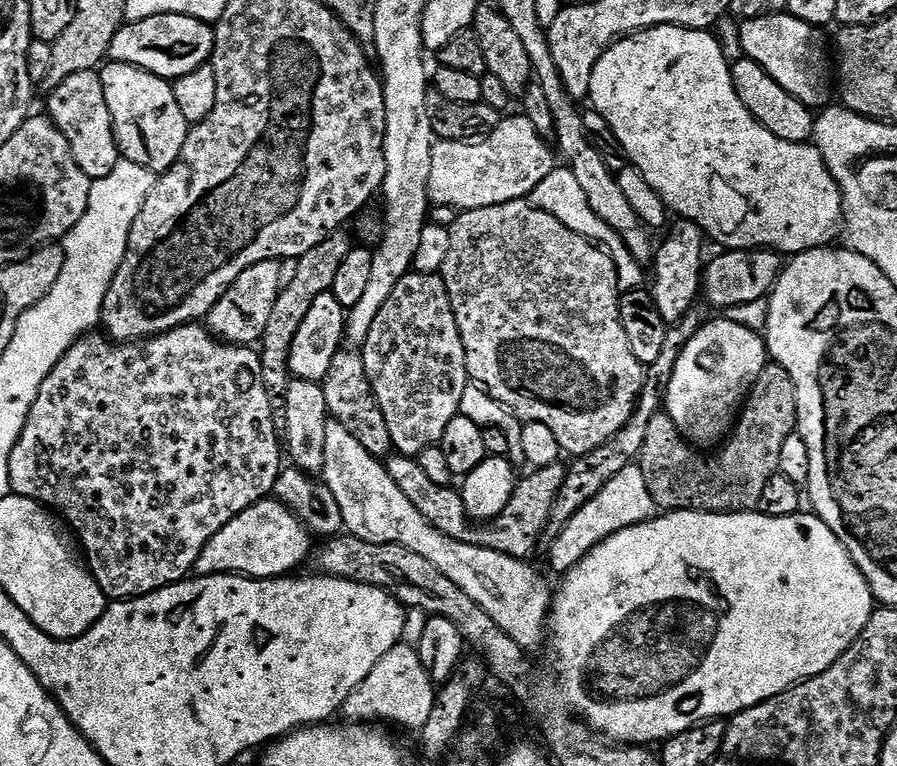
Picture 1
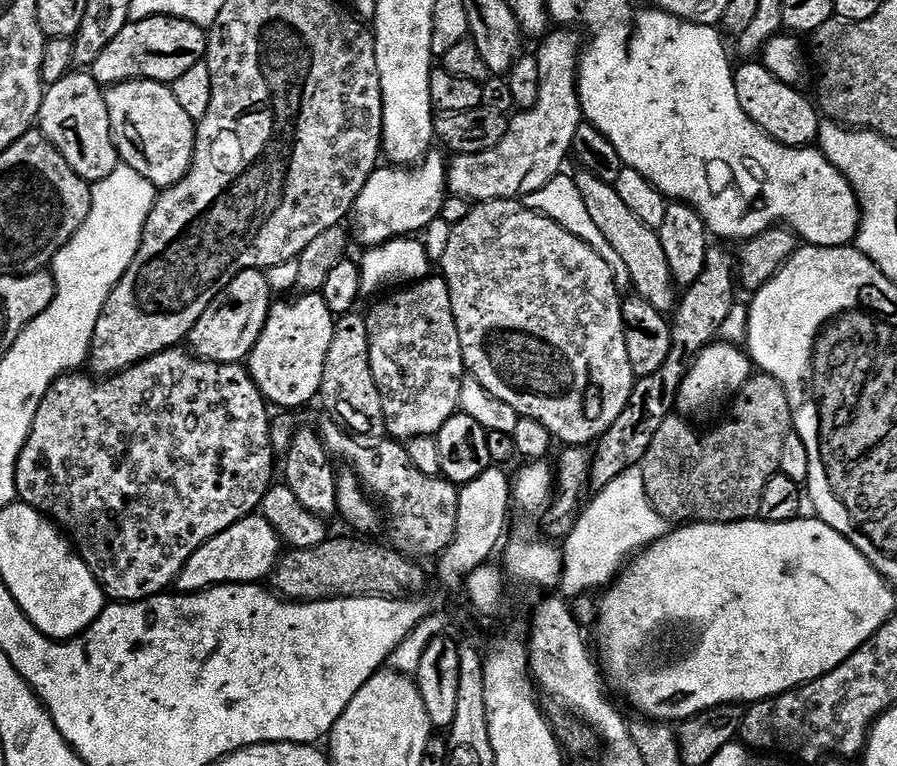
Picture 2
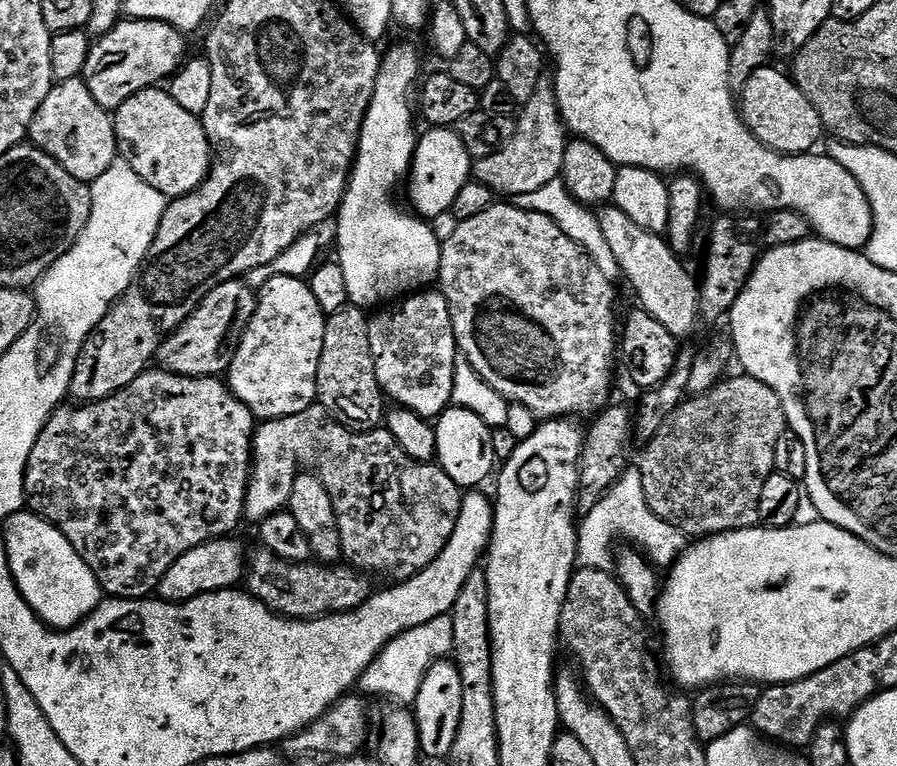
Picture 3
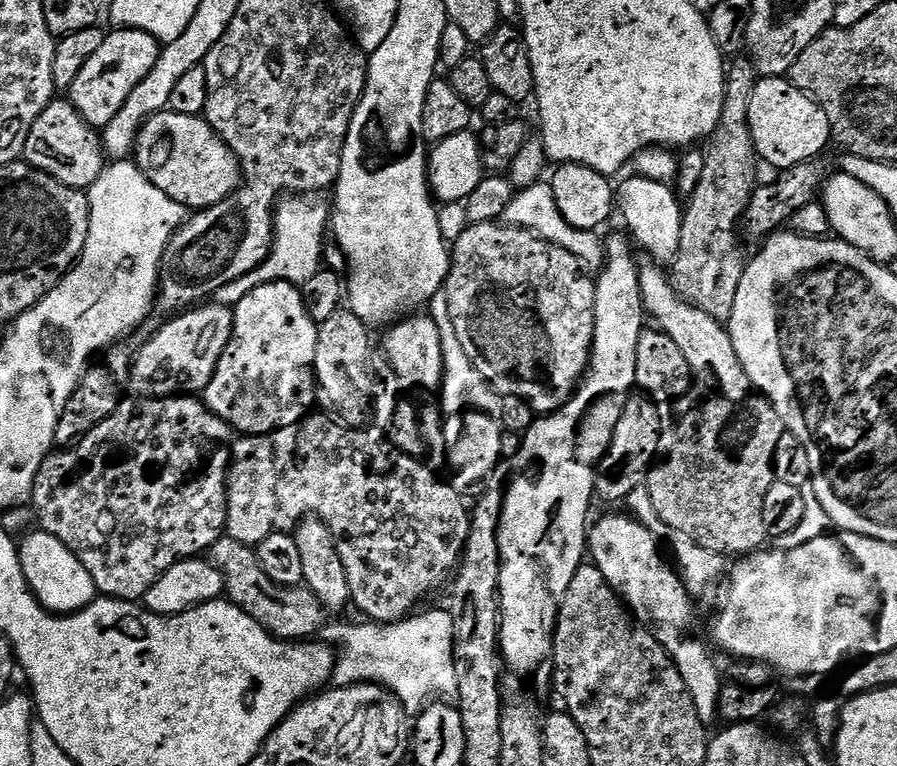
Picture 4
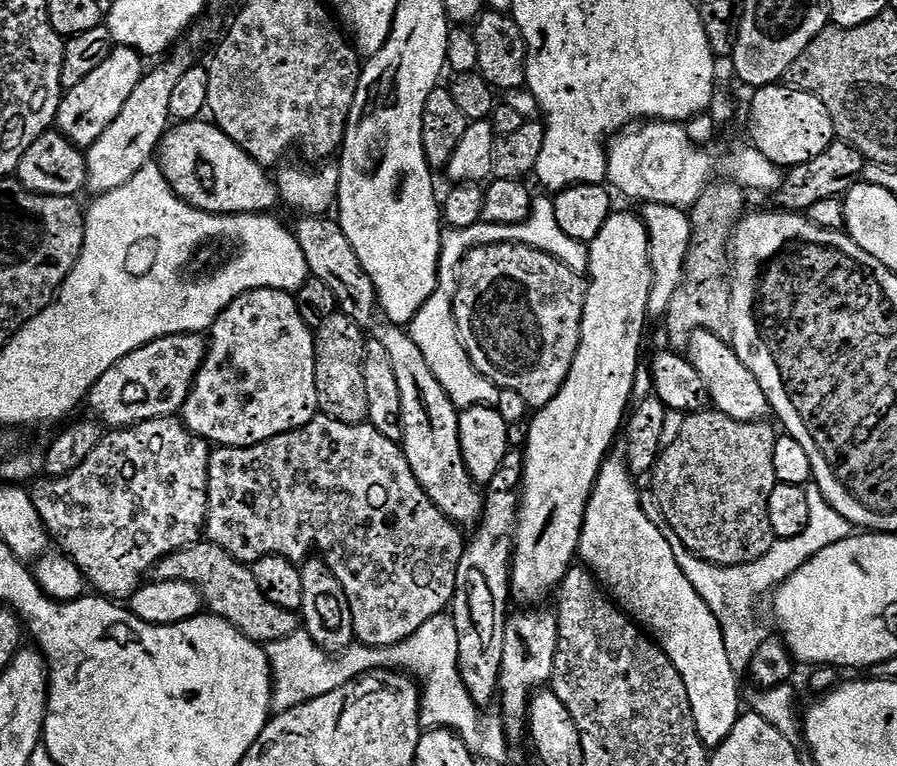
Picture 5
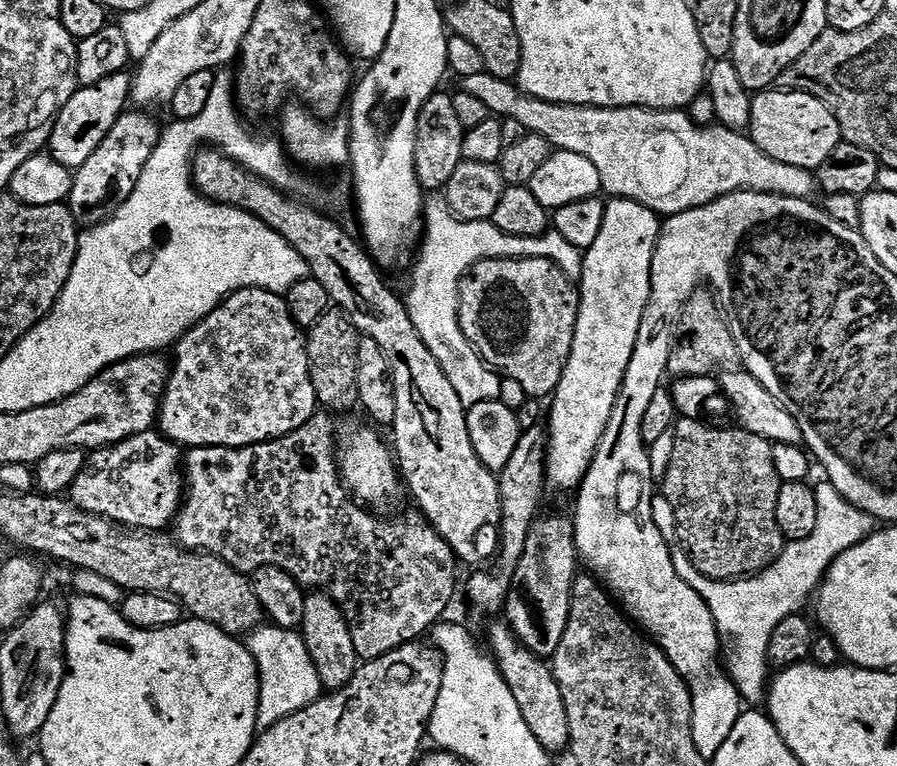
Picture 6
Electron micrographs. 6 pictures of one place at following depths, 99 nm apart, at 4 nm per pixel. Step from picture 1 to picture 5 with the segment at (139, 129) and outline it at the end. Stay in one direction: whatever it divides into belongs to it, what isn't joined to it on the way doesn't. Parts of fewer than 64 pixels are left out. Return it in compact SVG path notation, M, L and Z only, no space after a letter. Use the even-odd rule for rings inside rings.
M204 118L169 127L160 140L158 163L172 191L203 212L222 216L271 213L280 200L275 179L264 173L265 165L250 158L215 123Z

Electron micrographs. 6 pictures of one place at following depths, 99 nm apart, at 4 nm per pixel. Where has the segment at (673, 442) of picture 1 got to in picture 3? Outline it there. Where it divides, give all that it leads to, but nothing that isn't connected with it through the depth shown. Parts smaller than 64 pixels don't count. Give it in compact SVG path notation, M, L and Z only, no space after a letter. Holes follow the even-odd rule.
M747 374L739 375L734 377L733 380L730 380L730 378L721 379L710 391L693 395L679 404L674 412L665 418L661 429L654 434L652 440L646 444L643 449L645 450L644 457L638 461L638 467L642 474L642 490L646 494L646 502L650 502L650 510L654 510L654 514L658 514L658 518L670 522L670 526L674 526L688 538L715 536L717 532L733 532L739 528L751 528L759 525L758 502L762 498L762 486L766 486L766 478L770 478L777 471L776 447L779 446L784 432L786 433L784 407L778 398L778 394L774 394L774 390L770 390L770 386L766 386L766 382L758 382L758 378Z

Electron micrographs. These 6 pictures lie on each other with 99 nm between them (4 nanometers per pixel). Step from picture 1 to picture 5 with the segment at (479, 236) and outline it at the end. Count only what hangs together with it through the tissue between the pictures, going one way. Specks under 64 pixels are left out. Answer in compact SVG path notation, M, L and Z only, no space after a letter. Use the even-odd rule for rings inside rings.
M484 244L481 248L471 248L460 263L460 271L456 277L456 297L452 303L452 313L456 319L460 340L464 344L464 349L467 350L473 366L487 380L491 380L497 388L514 390L514 394L522 394L522 398L528 404L529 409L539 410L553 400L558 394L558 390L562 390L562 386L570 374L574 354L578 354L578 346L580 345L580 327L582 326L582 314L584 313L587 293L588 285L581 273L570 270L570 266L566 266L558 258L554 258L542 250L531 248L525 244Z

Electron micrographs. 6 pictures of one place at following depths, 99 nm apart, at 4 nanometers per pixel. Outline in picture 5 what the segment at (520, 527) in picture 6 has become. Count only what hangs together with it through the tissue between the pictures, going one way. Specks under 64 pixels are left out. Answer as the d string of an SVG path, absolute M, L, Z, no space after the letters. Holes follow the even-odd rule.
M510 450L494 478L483 489L484 514L467 541L456 575L450 615L458 634L458 670L466 690L478 706L497 699L502 670L504 621L509 615L512 587L512 554L516 551L516 527L520 521L520 493L524 487L524 453Z

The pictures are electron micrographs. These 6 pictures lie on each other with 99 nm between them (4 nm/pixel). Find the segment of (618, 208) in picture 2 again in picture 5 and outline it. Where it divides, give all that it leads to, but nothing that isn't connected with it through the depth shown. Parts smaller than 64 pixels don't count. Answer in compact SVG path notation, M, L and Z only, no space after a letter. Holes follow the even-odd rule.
M698 330L688 339L686 355L694 370L698 370L698 378L702 378L707 399L715 411L726 414L738 422L764 420L769 415L768 399L758 378L750 374L748 367L738 358L735 348L723 335Z

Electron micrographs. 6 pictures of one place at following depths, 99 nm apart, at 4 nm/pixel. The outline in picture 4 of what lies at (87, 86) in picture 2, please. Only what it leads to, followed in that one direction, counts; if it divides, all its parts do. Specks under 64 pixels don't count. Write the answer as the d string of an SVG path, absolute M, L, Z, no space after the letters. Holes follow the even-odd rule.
M68 98L53 99L46 110L38 114L26 138L23 159L30 166L58 178L58 182L81 190L88 189L104 173L106 167L101 133L86 123Z

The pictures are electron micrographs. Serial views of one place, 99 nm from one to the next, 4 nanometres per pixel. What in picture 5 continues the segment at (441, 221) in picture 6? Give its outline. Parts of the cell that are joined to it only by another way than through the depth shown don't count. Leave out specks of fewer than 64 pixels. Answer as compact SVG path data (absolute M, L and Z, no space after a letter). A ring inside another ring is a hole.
M537 195L533 199L532 210L527 220L516 224L481 222L469 228L448 228L440 237L440 276L436 279L434 294L430 294L426 306L422 306L422 310L418 310L418 314L412 319L410 335L418 350L422 350L426 366L430 366L434 378L438 378L442 390L446 390L450 402L458 410L493 407L501 393L501 389L473 366L460 340L456 319L452 313L452 303L456 297L456 277L466 253L471 248L481 248L484 244L525 244L558 258L563 264L570 266L570 270L581 274L587 273L588 245L570 238L570 234L562 231L562 226L558 226L558 218L554 218L552 200L547 195L544 196Z

